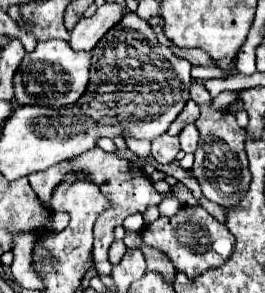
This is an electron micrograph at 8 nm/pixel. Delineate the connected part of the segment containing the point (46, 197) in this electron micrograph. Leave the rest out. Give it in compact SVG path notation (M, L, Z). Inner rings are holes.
M95 147L91 153L83 153L71 161L63 161L51 169L45 169L43 173L31 173L29 175L29 183L33 187L33 191L37 193L39 201L49 209L53 211L51 207L51 195L53 191L57 189L57 185L71 173L83 173L85 171L85 177L89 177L99 189L101 193L111 201L111 207L105 209L97 221L95 221L95 243L93 243L93 263L99 271L99 275L109 275L111 273L111 263L107 259L107 251L113 243L113 229L117 225L123 223L123 219L127 215L133 215L133 213L143 213L149 205L159 205L167 195L161 195L155 191L155 187L151 185L149 179L145 179L143 175L135 175L131 173L131 167L127 165L127 159L125 157L119 157L117 153L105 153L103 149Z

